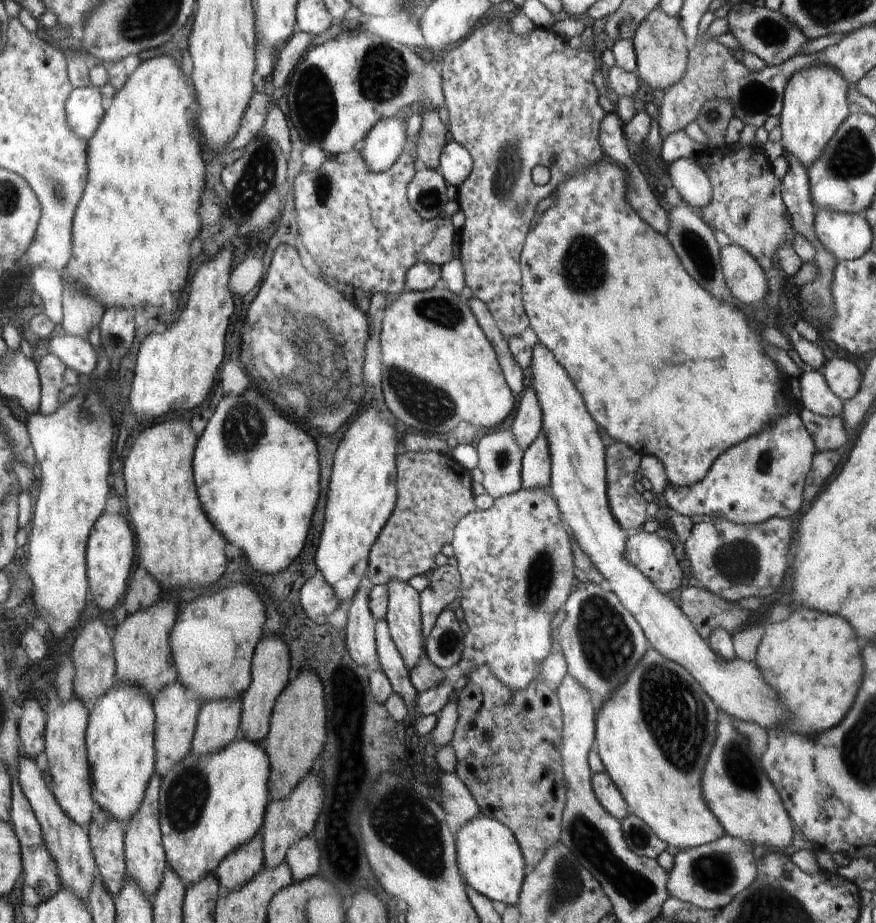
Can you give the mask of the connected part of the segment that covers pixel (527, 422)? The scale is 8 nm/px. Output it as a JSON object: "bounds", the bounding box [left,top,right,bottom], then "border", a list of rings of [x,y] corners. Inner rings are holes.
{"bounds":[512,384,543,452],"border":[[[534,384],[526,387],[522,392],[518,412],[512,422],[512,436],[516,444],[522,448],[522,452],[536,440],[543,428],[542,408],[538,402],[538,394],[534,390]]]}

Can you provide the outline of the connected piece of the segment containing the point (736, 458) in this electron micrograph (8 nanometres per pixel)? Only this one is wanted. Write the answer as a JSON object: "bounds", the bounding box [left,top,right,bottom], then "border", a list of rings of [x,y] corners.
{"bounds":[664,412,816,524],"border":[[[788,412],[764,432],[722,452],[704,480],[688,488],[668,485],[664,498],[669,508],[683,516],[704,515],[734,524],[760,524],[772,518],[794,516],[802,506],[802,492],[812,470],[816,446],[802,423],[799,412]]]}

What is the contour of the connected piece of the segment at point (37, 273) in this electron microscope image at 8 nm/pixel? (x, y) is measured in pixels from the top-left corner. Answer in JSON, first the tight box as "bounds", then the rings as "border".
{"bounds":[30,268,63,325],"border":[[[32,268],[30,286],[42,298],[45,316],[55,325],[63,321],[63,285],[60,272],[51,269]]]}

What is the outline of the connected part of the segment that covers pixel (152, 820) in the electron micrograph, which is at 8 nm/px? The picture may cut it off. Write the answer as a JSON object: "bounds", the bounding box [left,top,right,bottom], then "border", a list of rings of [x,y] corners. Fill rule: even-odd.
{"bounds":[124,772,167,900],"border":[[[158,772],[150,778],[148,788],[144,792],[144,800],[138,808],[138,812],[132,816],[128,823],[124,824],[124,845],[125,845],[125,864],[128,876],[132,876],[136,880],[136,884],[140,884],[147,890],[149,899],[153,900],[153,896],[160,889],[163,883],[163,873],[167,869],[167,856],[164,856],[164,848],[162,848],[162,840],[160,838],[160,828],[162,822],[159,820],[159,793],[161,788],[161,777]]]}

